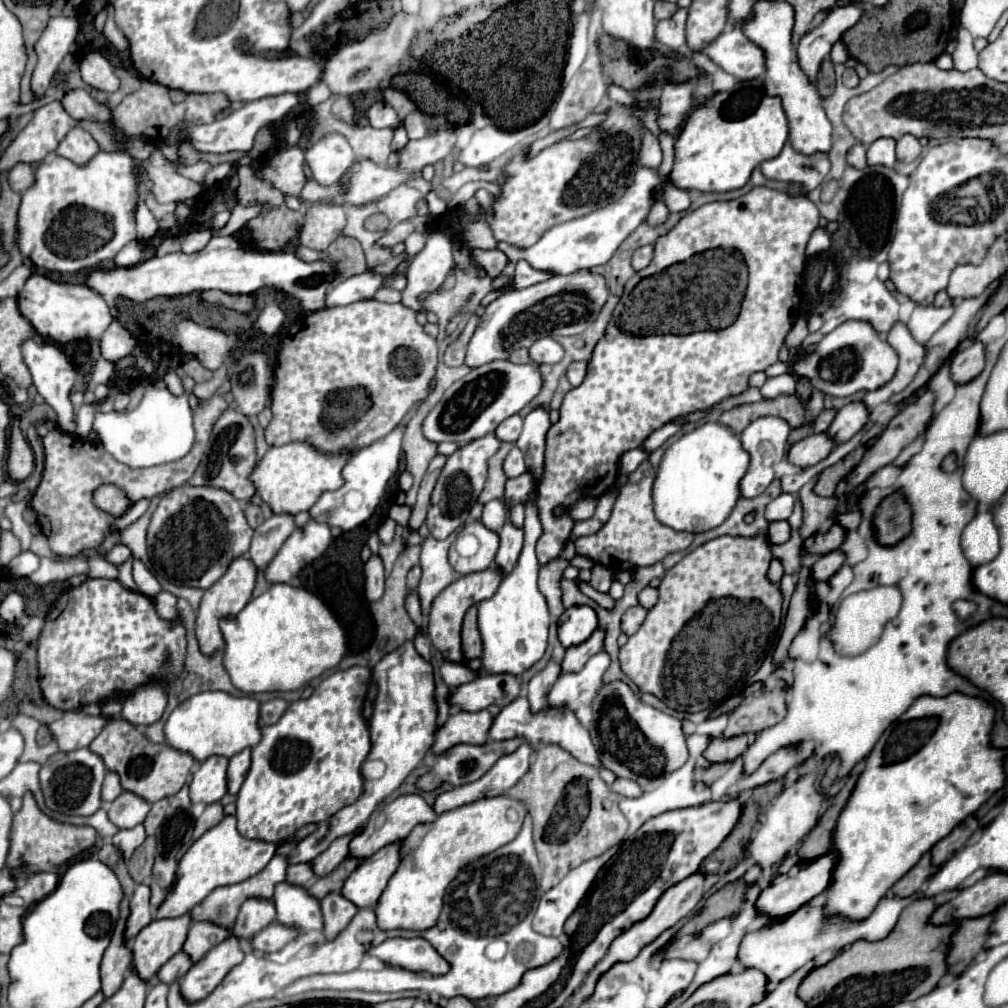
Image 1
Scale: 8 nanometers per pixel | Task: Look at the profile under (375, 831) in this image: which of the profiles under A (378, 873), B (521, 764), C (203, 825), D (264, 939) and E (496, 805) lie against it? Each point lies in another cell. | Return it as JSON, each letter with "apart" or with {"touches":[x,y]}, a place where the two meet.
{"A":{"touches":[379,849]},"B":{"touches":[435,811]},"C":"apart","D":"apart","E":{"touches":[420,824]}}

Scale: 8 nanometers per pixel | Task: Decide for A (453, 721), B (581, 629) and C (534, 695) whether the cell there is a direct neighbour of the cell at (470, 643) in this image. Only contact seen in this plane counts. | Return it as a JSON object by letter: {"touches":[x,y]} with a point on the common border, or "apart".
{"A":"apart","B":"apart","C":"apart"}

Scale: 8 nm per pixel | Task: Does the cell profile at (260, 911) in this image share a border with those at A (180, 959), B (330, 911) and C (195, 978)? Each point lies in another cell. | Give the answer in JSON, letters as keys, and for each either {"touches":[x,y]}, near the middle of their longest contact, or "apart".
{"A":"apart","B":"apart","C":{"touches":[237,936]}}

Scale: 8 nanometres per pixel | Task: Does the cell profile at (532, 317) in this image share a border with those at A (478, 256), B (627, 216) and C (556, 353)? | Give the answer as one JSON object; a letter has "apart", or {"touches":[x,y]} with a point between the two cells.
{"A":"apart","B":{"touches":[573,272]},"C":{"touches":[542,338]}}

